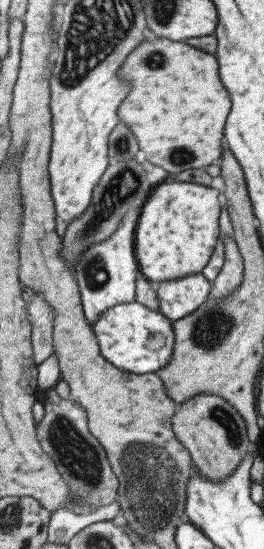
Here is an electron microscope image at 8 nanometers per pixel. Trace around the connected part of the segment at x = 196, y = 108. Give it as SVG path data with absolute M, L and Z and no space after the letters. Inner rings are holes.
M169 39L145 40L139 44L123 62L119 70L120 78L131 80L131 92L121 102L117 116L135 134L139 148L147 154L147 160L165 168L173 175L194 168L204 168L219 163L224 143L225 118L231 108L229 94L225 92L219 70L218 60L212 53L188 45L182 41Z

